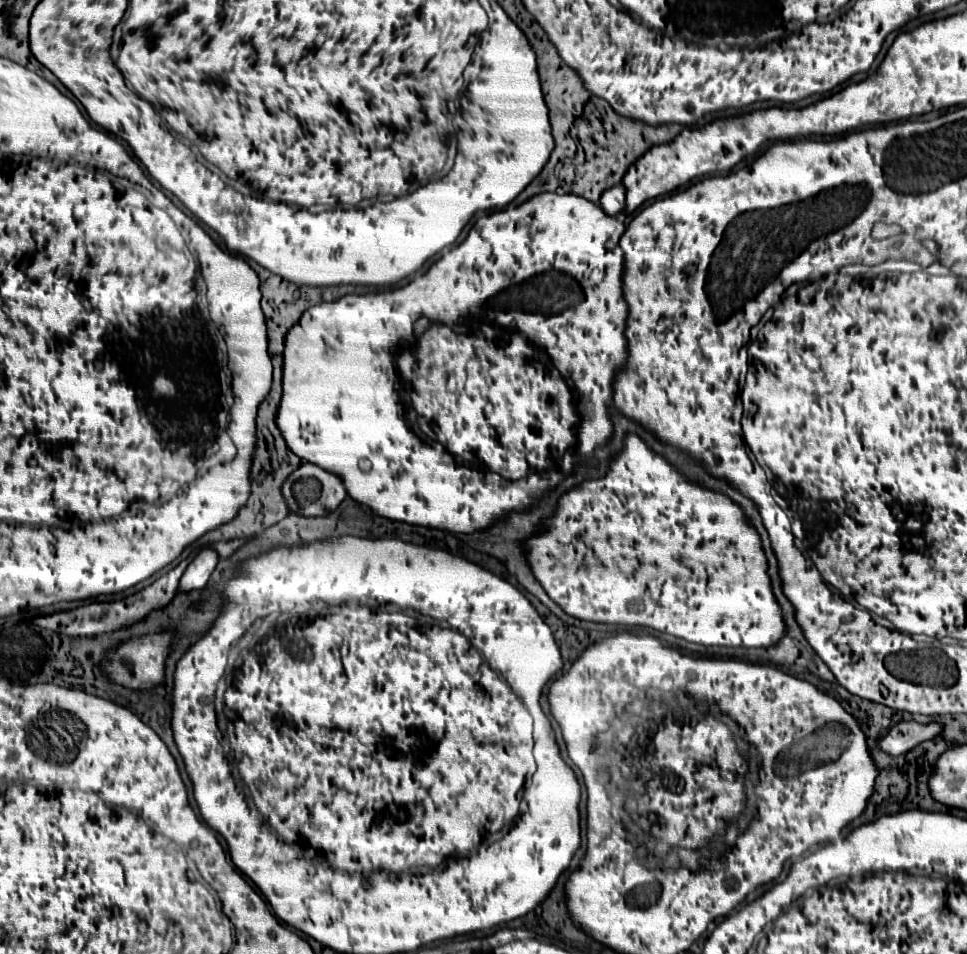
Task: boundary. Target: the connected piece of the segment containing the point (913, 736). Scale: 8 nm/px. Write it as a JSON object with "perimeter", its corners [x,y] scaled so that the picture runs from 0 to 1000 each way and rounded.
{"perimeter":[[[930,757],[923,761],[913,774],[909,774],[907,782],[919,790],[919,792],[932,792],[946,784],[948,780],[969,771],[973,767],[973,761],[963,757],[963,759],[948,759],[948,757]]]}

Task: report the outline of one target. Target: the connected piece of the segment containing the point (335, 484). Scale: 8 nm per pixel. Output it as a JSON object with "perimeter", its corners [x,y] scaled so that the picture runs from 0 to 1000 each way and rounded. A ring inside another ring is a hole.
{"perimeter":[[[315,484],[311,486],[299,501],[297,505],[293,507],[293,518],[297,522],[297,528],[299,528],[299,535],[301,537],[311,537],[313,541],[332,541],[332,539],[338,539],[338,537],[344,537],[353,526],[355,522],[359,520],[359,514],[353,505],[351,499],[346,499],[344,495],[338,495],[334,491],[330,491],[328,486],[322,486],[322,484]],[[320,499],[326,499],[326,503],[332,507],[332,516],[330,516],[330,522],[324,524],[324,526],[315,526],[315,528],[309,528],[309,524],[305,522],[305,516],[303,516],[303,509],[313,503],[313,501],[320,501]]]}

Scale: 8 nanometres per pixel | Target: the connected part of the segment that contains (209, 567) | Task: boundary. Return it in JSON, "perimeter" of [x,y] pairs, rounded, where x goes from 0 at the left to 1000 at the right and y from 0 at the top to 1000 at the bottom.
{"perimeter":[[[208,577],[204,585],[193,593],[187,610],[185,610],[185,621],[198,621],[198,618],[210,618],[218,600],[222,597],[226,589],[226,583],[220,577]]]}

